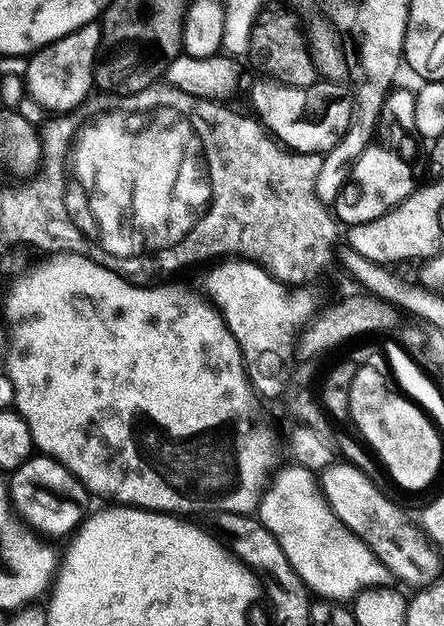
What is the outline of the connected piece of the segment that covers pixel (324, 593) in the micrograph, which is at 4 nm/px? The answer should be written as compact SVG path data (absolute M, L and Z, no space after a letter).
M289 464L286 470L278 469L255 514L267 532L279 540L279 548L291 560L291 568L316 597L318 594L321 598L333 598L329 600L352 600L362 590L390 585L389 570L369 545L335 516L314 471L296 464Z

